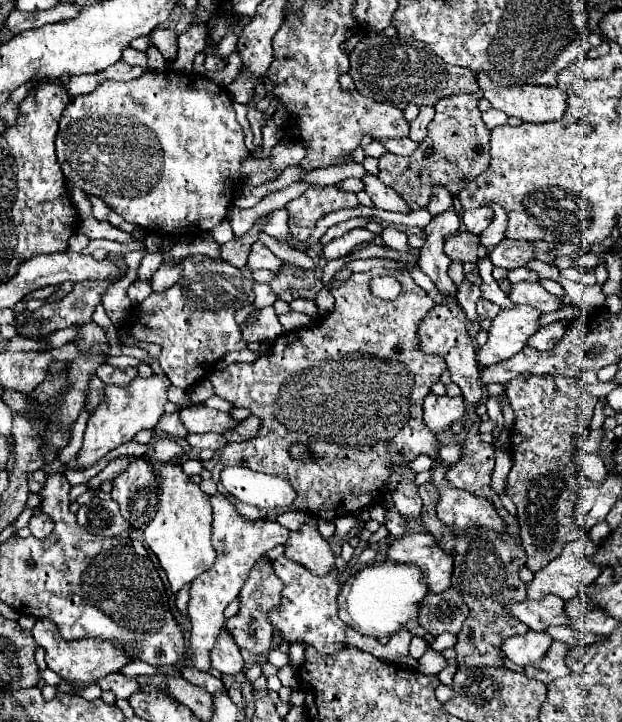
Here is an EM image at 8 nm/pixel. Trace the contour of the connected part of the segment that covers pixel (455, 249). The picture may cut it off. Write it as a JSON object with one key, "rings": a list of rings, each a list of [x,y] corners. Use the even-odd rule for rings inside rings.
{"rings":[[[456,233],[456,235],[450,235],[446,239],[446,245],[444,245],[444,253],[450,257],[450,259],[456,259],[460,263],[466,263],[466,261],[472,261],[476,263],[478,261],[478,247],[480,247],[480,239],[474,237],[472,233]]]}

